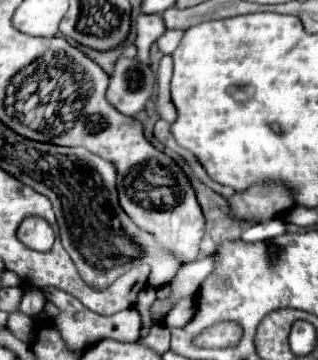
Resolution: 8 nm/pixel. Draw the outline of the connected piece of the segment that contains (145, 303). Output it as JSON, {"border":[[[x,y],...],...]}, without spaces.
{"border":[[[144,287],[140,293],[138,293],[138,297],[136,297],[136,305],[134,305],[134,309],[140,313],[140,317],[142,317],[142,323],[144,323],[144,327],[152,327],[154,325],[154,321],[150,319],[150,307],[152,307],[152,303],[157,299],[157,290],[154,287]]]}

